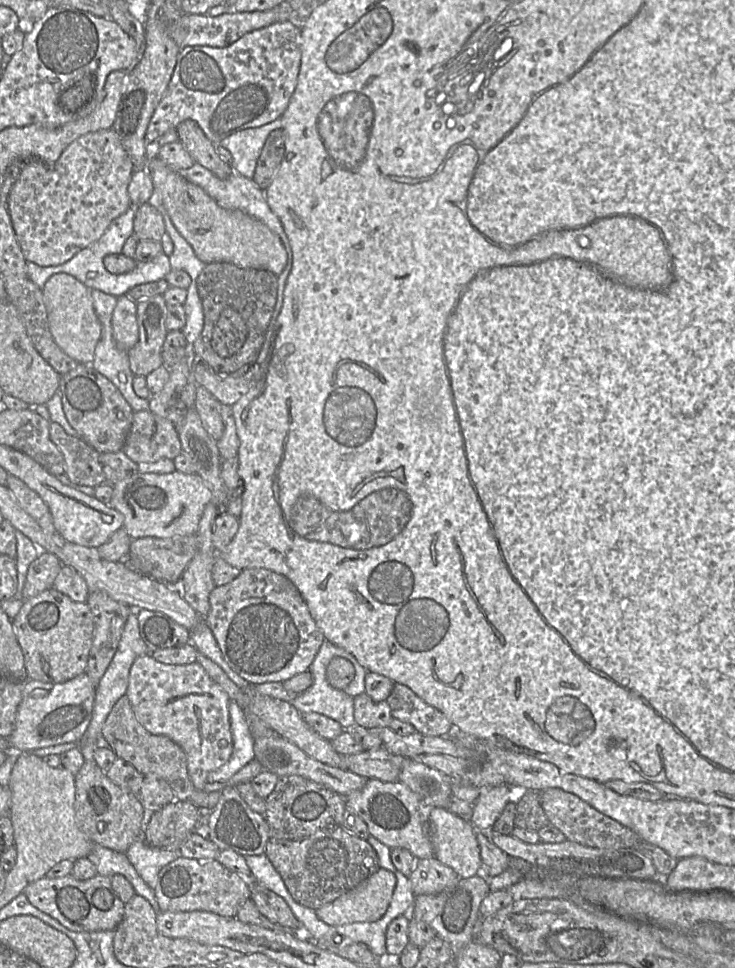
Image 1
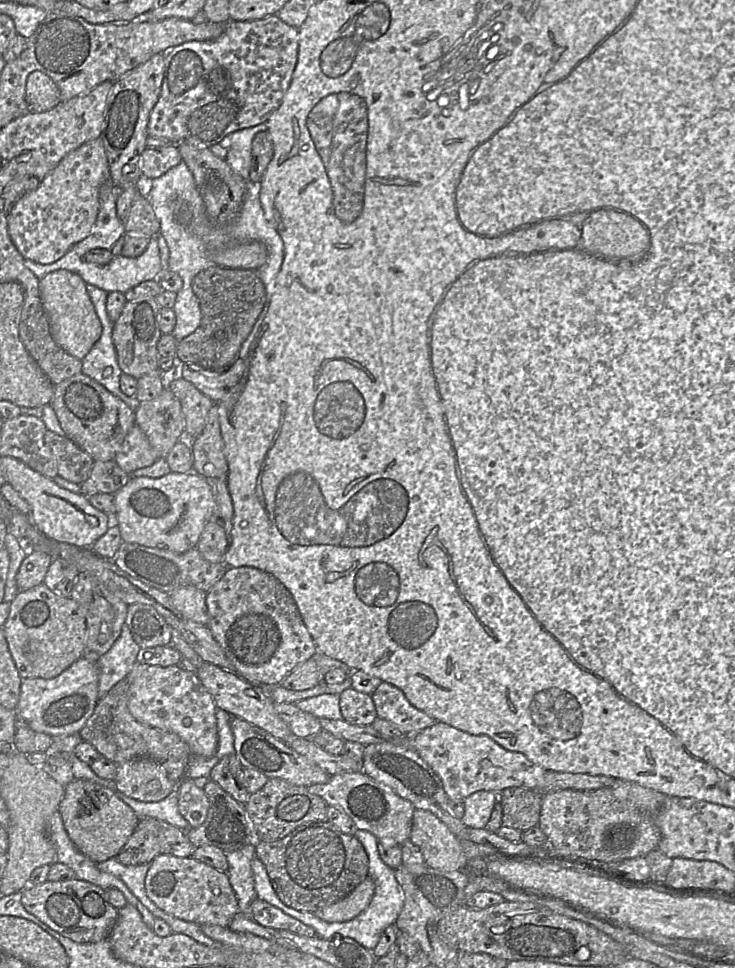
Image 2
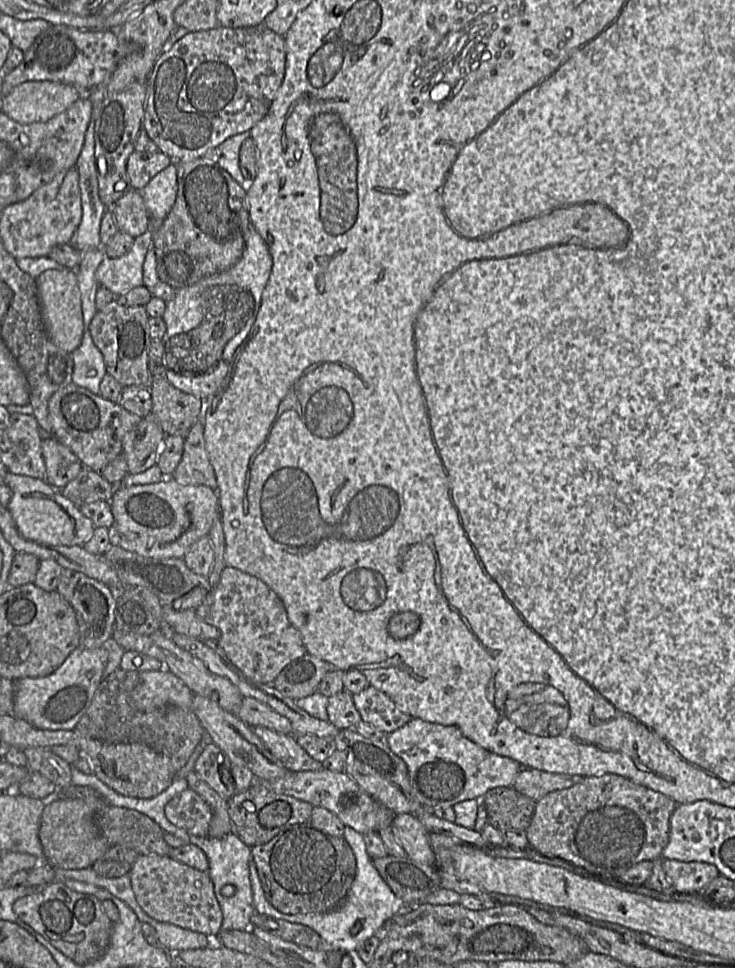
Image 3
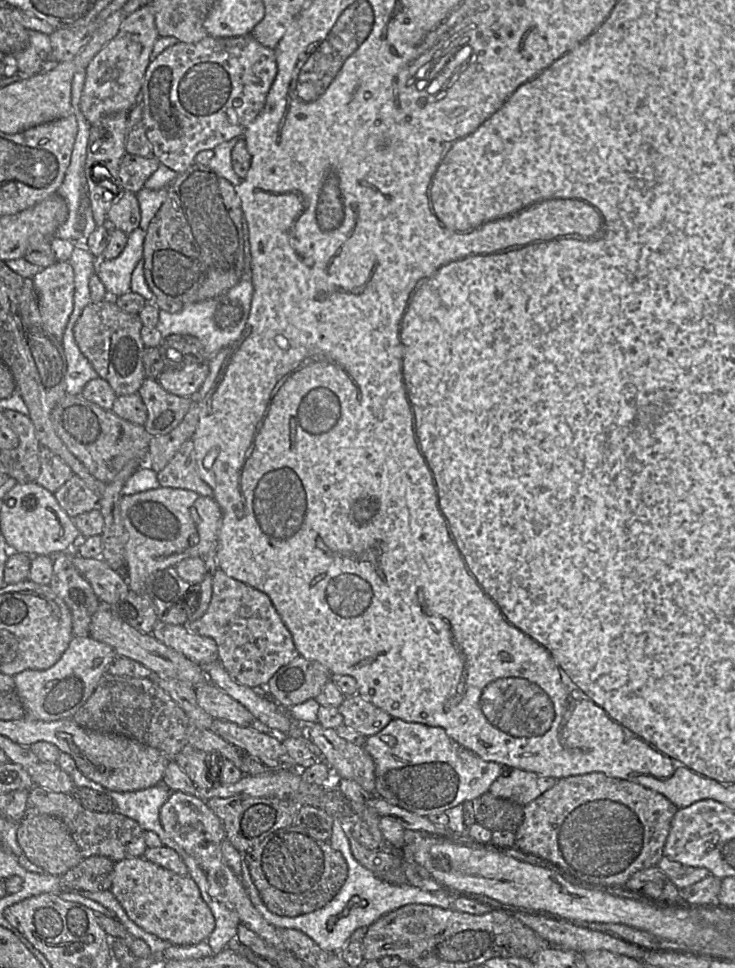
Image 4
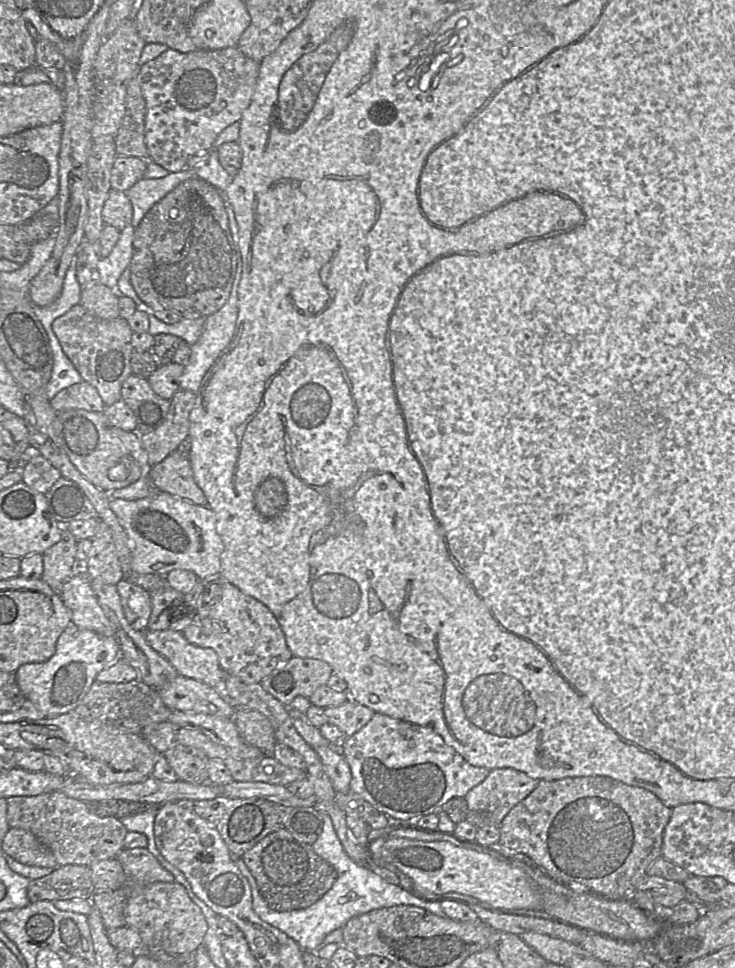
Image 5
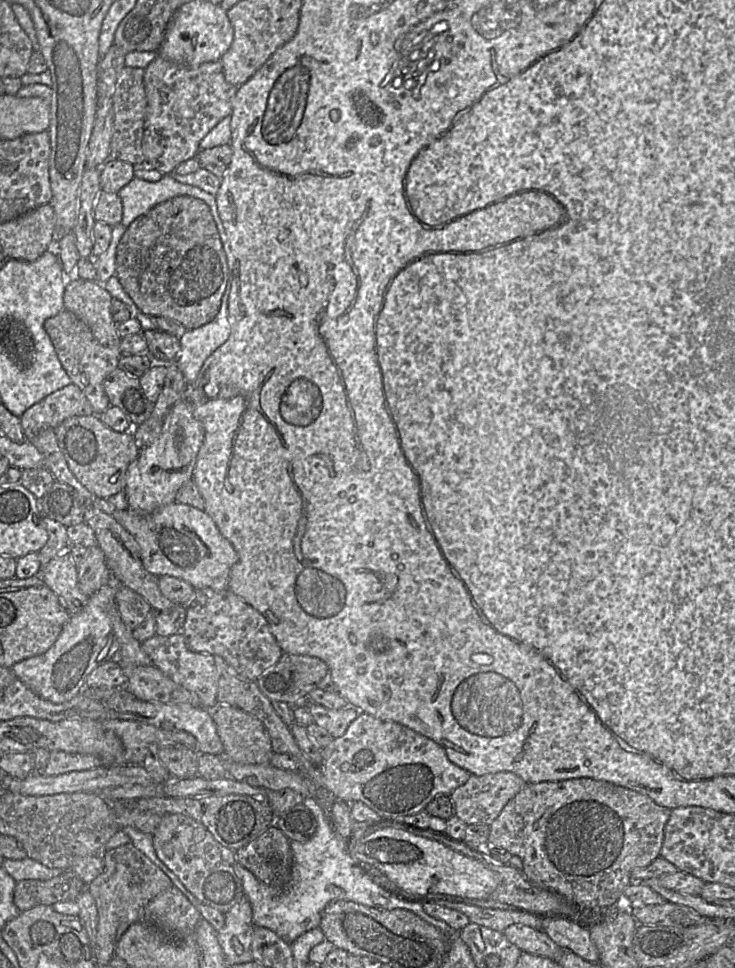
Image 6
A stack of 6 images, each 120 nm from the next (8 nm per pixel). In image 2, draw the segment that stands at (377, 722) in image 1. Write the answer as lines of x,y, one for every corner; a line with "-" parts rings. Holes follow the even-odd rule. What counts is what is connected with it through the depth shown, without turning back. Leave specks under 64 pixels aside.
349,688
339,696
342,718
349,724
370,726
378,718
371,695

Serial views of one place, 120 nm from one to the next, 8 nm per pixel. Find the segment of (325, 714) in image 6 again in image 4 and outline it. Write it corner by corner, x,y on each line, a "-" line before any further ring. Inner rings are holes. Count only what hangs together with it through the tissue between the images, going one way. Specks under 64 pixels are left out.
358,694
345,696
337,708
343,716
343,725
366,737
375,735
393,719
388,713
364,700

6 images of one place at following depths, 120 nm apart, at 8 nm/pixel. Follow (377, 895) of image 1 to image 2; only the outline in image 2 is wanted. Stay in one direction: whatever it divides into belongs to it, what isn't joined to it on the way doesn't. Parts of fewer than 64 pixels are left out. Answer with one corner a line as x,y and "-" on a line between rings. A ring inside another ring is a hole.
369,876
348,895
313,914
326,922
349,921
362,913
371,902
375,883

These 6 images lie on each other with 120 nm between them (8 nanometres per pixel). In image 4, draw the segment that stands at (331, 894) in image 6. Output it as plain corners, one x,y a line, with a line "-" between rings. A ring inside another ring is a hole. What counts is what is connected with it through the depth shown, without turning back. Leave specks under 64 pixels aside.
335,819
329,838
331,847
339,851
348,865
348,875
337,895
324,907
297,917
280,916
271,912
263,902
252,879
248,864
242,858
242,881
255,908
263,918
276,928
292,928
312,938
324,951
341,951
348,944
352,933
360,927
368,927
381,916
407,904
426,904
440,908
450,908
454,898
459,894
451,893
446,888
439,891
425,891
409,884
391,884
376,877
369,869
361,865
352,855
350,843
345,833
347,824

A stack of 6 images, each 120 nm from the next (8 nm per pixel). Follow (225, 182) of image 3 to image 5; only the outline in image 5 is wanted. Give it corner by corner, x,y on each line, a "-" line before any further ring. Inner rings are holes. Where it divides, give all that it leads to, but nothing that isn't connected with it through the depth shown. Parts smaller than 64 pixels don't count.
199,177
183,181
157,202
135,228
133,256
128,266
130,282
137,296
150,310
171,310
177,313
182,319
198,319
216,313
228,300
237,271
237,262
239,262
239,257
241,256
229,228
229,219
225,209
225,198
221,193
217,188

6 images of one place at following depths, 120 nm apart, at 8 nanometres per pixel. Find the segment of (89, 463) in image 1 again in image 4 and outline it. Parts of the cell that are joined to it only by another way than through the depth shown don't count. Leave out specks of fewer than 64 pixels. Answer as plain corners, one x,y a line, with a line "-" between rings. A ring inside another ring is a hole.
39,446
41,470
36,482
55,493
73,474
71,468
56,454
44,446

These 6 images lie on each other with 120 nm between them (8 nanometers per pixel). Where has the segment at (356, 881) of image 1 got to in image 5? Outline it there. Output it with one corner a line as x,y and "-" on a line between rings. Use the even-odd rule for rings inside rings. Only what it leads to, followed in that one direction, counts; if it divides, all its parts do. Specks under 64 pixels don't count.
284,828
265,836
241,858
255,878
268,906
279,912
294,912
313,905
337,879
333,865
318,856
311,844
299,841

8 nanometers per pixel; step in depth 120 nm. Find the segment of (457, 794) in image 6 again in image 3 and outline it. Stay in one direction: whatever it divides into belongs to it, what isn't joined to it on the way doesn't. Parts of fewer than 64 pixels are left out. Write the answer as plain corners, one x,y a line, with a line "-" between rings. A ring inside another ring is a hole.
523,768
516,776
512,787
521,794
539,801
547,794
570,788
588,776
552,773
538,769

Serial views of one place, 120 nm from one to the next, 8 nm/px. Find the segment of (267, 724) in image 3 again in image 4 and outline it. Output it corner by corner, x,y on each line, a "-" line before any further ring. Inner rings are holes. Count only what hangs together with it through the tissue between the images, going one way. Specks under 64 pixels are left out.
209,680
195,686
195,693
199,706
214,719
233,722
262,732
269,733
271,731
241,703
231,698

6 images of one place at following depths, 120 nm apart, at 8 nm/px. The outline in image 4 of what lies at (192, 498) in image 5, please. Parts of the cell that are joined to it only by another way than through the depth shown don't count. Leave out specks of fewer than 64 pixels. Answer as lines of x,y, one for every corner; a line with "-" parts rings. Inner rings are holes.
191,439
181,444
170,462
159,472
160,487
181,488
201,496
213,497
213,491
198,474
194,444

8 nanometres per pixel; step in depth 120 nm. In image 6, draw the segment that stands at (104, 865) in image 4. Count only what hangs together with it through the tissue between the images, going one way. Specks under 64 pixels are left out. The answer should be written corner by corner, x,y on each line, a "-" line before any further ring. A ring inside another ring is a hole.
64,870
62,874
49,880
21,880
16,882
13,902
19,911
38,905
53,905
61,901
75,901
87,889
87,884
73,871

